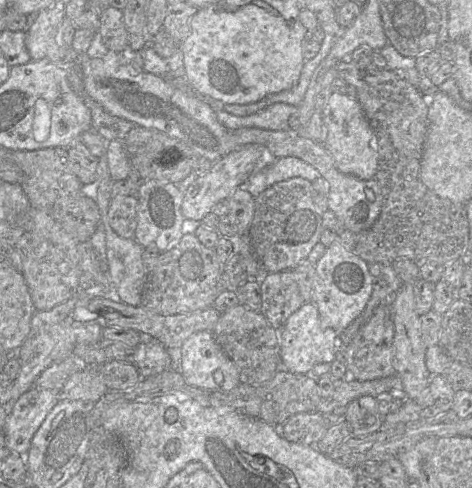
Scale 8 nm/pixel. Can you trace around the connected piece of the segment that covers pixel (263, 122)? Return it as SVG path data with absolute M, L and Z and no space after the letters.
M195 91L195 98L208 104L216 113L218 121L228 130L259 128L272 131L290 130L288 120L298 107L275 103L266 109L248 116L236 116L224 110L224 103Z

